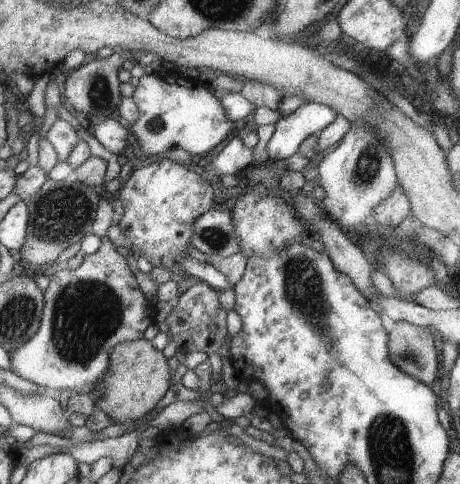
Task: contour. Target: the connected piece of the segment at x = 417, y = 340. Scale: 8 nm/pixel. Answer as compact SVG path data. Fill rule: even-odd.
M404 321L391 324L388 356L401 372L418 382L430 384L437 376L437 352L427 327Z

